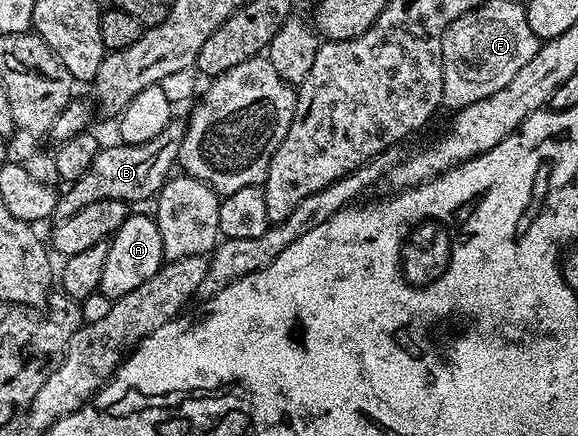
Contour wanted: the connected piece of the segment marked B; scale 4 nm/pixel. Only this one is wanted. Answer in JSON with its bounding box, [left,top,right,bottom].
[55,118,186,220]

